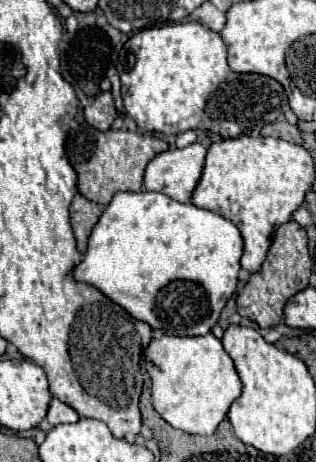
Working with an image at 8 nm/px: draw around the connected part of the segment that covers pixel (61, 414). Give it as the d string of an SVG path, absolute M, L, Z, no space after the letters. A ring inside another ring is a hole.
M54 398L50 402L50 410L48 410L46 418L40 422L40 430L50 432L58 424L68 424L68 422L78 422L78 420L80 420L80 414L74 408L60 402L58 398Z

